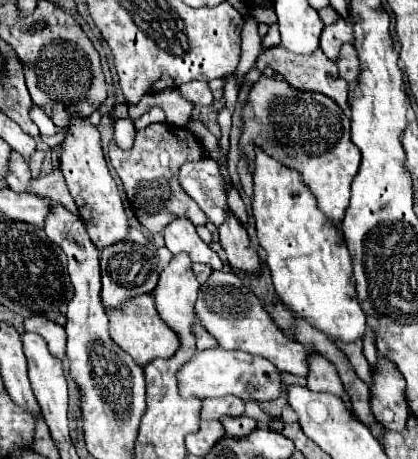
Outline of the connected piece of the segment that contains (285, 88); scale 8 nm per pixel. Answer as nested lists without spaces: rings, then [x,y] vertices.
[[[261,77],[249,93],[249,101],[243,109],[243,135],[241,135],[241,151],[247,153],[249,163],[253,163],[253,147],[259,145],[265,153],[275,157],[279,163],[297,169],[307,187],[315,193],[319,209],[335,223],[341,225],[345,217],[345,209],[351,197],[351,181],[359,169],[359,149],[353,145],[349,137],[349,115],[335,105],[329,97],[321,93],[297,93],[283,79]]]

